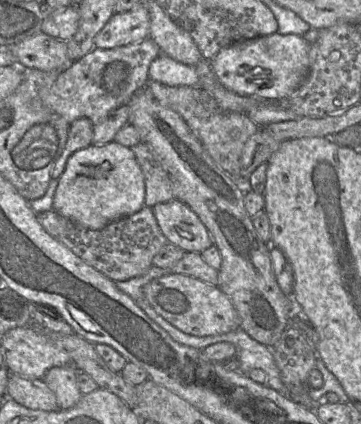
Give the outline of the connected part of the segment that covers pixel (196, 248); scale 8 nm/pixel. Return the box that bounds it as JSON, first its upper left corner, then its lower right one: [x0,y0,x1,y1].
[152,199,214,253]

